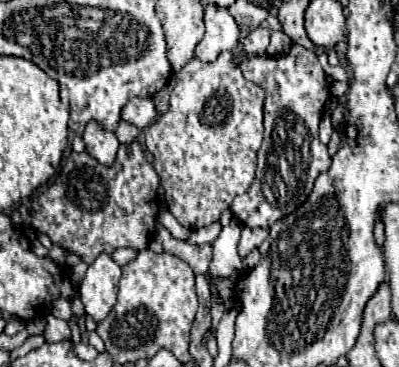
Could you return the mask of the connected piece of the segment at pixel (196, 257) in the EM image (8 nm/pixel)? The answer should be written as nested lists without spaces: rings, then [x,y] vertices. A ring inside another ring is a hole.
[[[159,215],[155,219],[155,241],[163,245],[165,251],[183,259],[195,273],[205,273],[211,259],[211,245],[191,245],[187,241],[177,241],[169,235],[169,231],[161,225]]]

